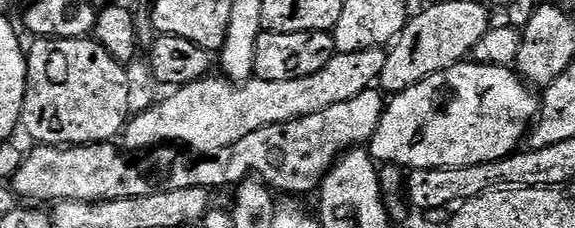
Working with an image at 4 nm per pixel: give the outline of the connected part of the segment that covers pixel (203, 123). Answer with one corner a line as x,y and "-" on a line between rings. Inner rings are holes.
366,49
360,53
341,53
336,52
333,59
329,59
329,63
325,63
325,67
321,67
321,71
317,71
313,75
305,75
305,79
273,79
272,81
261,81
252,79
242,83
236,83
230,79
224,79
222,76
208,75
203,80
197,83
189,83
188,85
180,85
164,99
160,105
153,105
144,113
136,112
134,116
128,120
127,128
121,134
121,145
124,150
132,151
131,149
147,149
150,145
159,145
162,141
180,141
183,145
192,145
196,149
196,154
210,155
221,151
225,147
229,147
233,143
237,143
237,139
245,139
245,135
253,135
253,131
257,131
261,127
269,127
277,123
289,123
301,119
305,115
317,115
317,111
325,111
327,107
333,107
335,103
345,103
345,99
357,99
357,95
361,95
361,91
372,88
378,82
381,71
385,67
387,53
383,49

